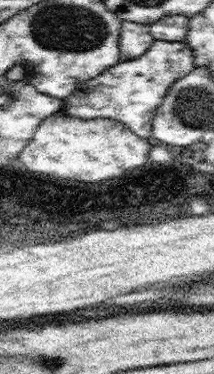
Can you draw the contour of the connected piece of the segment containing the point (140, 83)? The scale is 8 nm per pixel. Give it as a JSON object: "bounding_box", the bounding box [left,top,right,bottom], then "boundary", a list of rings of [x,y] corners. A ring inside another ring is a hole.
{"bounding_box":[61,40,195,139],"boundary":[[[154,40],[151,47],[137,59],[121,60],[89,81],[79,82],[73,93],[63,99],[61,111],[81,119],[109,118],[124,123],[135,135],[148,139],[152,135],[152,121],[172,83],[195,69],[193,50],[185,42]]]}

